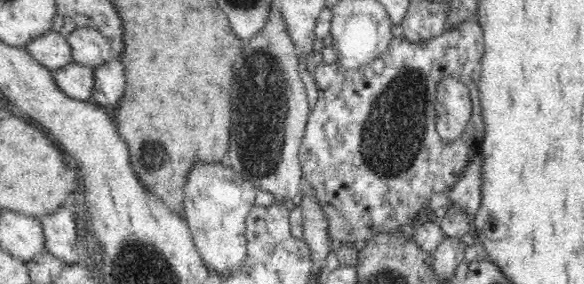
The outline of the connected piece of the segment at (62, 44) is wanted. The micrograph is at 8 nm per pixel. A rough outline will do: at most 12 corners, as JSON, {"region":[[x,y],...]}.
{"region":[[53,30],[24,48],[53,72],[73,62],[67,37]]}

